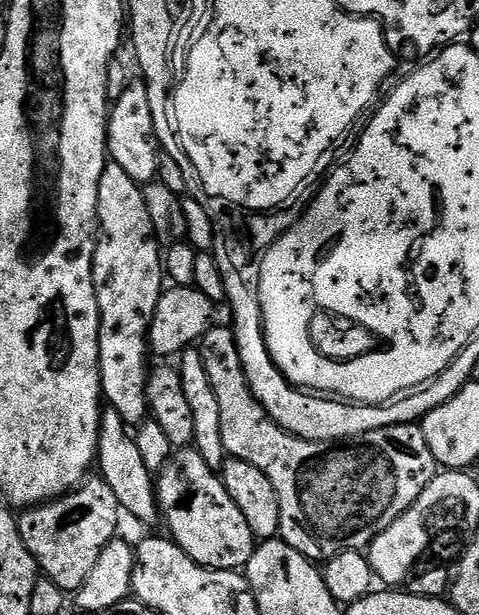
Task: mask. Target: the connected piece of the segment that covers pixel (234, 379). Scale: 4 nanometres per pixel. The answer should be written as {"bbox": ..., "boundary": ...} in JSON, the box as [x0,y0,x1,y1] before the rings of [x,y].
{"bbox":[199,325,439,564],"boundary":[[[228,325],[210,328],[200,338],[199,349],[203,356],[203,368],[207,368],[207,380],[211,380],[211,388],[215,388],[215,396],[219,400],[219,422],[226,455],[240,462],[255,464],[255,468],[259,468],[259,472],[275,484],[281,508],[280,541],[314,563],[324,564],[348,550],[364,551],[388,526],[395,524],[395,520],[409,511],[437,477],[439,467],[420,425],[406,424],[372,430],[348,444],[312,442],[300,438],[283,429],[251,392],[249,381],[245,378],[237,336]]]}

